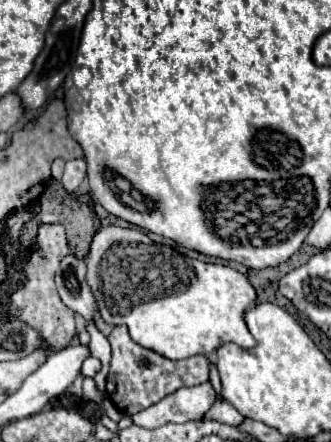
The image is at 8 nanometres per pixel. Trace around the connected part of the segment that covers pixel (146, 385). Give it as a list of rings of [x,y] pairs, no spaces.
[[[124,325],[114,327],[108,341],[112,345],[112,361],[110,361],[106,391],[108,391],[110,401],[128,417],[156,405],[156,401],[164,399],[168,393],[174,393],[180,387],[202,385],[208,381],[208,359],[204,355],[194,355],[186,361],[174,363],[174,361],[134,343]]]

